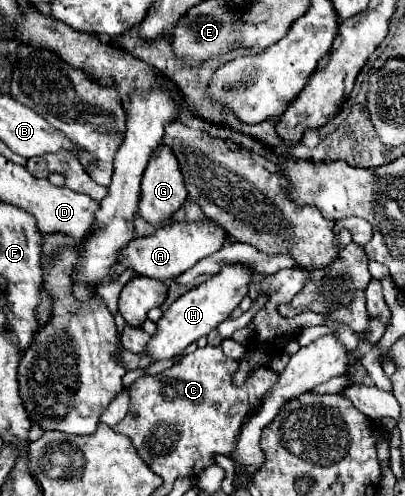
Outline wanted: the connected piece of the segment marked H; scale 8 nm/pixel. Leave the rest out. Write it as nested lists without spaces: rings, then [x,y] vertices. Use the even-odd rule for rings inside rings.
[[[226,265],[226,267],[222,267],[222,271],[218,275],[214,275],[212,279],[208,279],[204,283],[200,283],[198,287],[190,289],[188,293],[178,297],[164,311],[164,315],[156,323],[158,331],[148,341],[148,345],[144,349],[144,355],[150,357],[156,363],[156,361],[164,361],[164,359],[170,359],[174,355],[184,353],[184,349],[190,343],[194,343],[200,337],[208,335],[212,329],[218,327],[218,323],[228,319],[228,315],[240,305],[242,297],[246,295],[248,285],[250,285],[250,269],[248,267],[244,267],[244,265]]]

